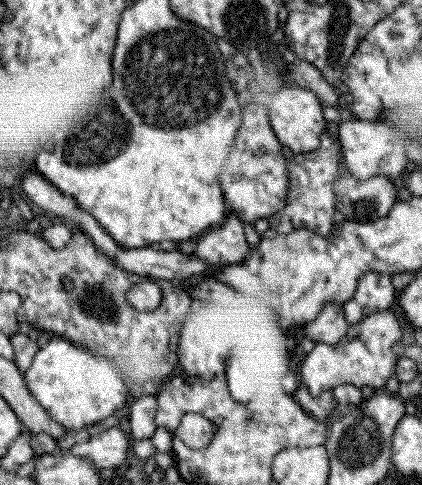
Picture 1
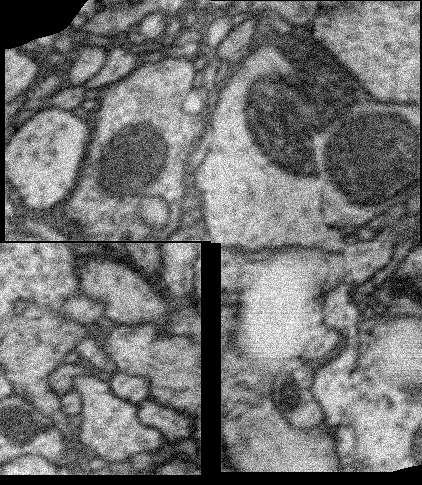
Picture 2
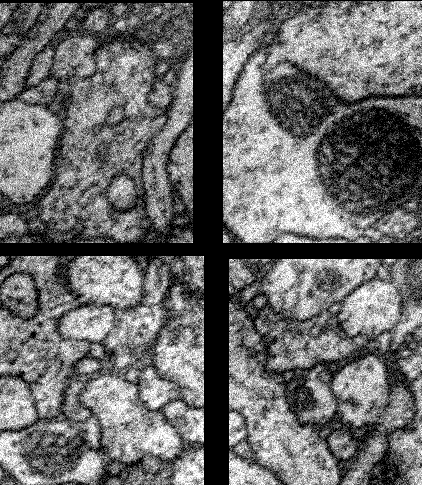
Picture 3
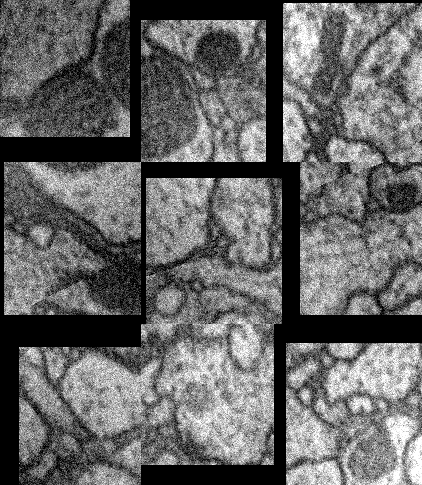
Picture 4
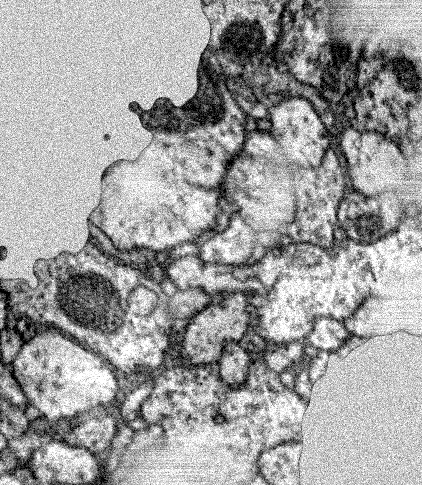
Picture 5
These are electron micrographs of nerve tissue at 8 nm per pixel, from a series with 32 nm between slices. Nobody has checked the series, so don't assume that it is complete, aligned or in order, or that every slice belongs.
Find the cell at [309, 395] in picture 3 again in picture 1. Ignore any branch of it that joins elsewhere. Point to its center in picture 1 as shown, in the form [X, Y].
[363, 201]

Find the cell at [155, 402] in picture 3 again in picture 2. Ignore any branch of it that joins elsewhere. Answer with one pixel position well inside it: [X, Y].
[132, 389]

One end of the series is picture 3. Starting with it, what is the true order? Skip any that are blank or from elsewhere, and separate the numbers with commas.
3, 1, 4, 5, 2

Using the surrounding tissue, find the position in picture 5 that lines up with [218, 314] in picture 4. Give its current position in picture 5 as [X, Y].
[194, 313]

